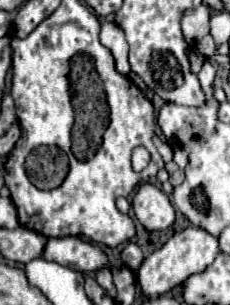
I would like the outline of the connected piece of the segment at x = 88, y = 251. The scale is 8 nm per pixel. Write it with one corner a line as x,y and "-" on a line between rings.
78,237
48,239
42,251
42,259
66,265
78,273
94,273
106,267
106,255
98,245
84,243

